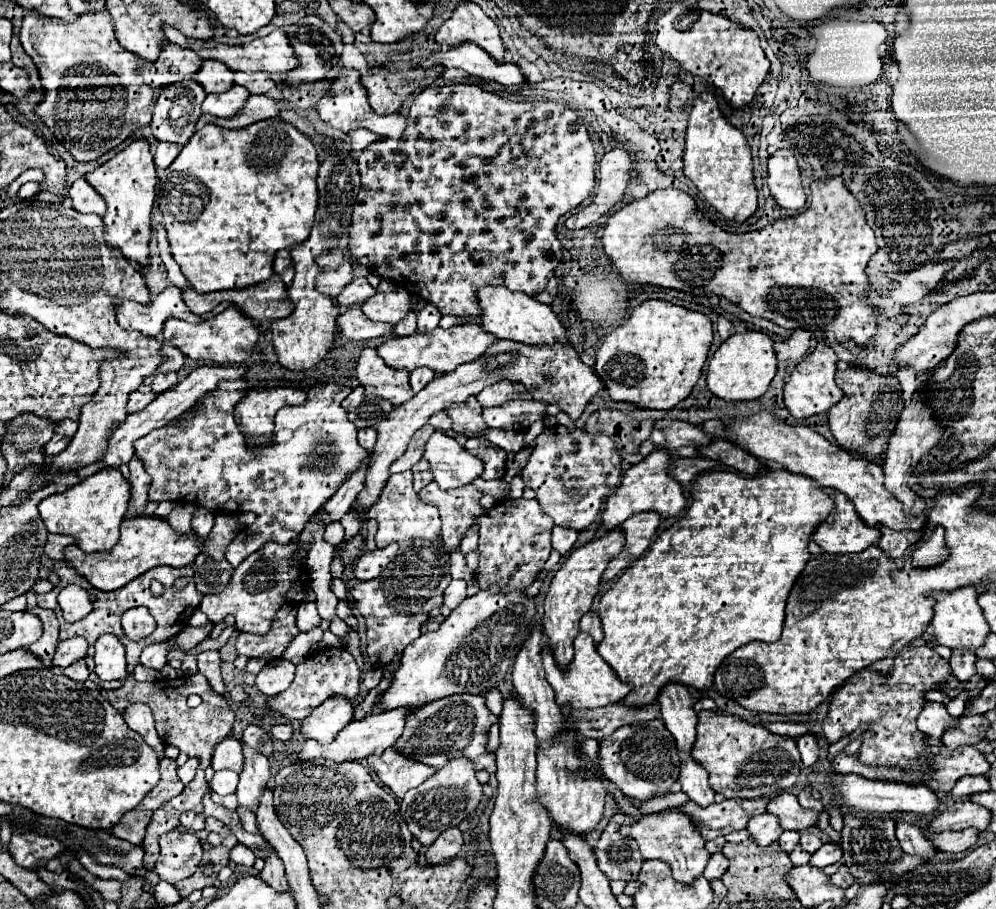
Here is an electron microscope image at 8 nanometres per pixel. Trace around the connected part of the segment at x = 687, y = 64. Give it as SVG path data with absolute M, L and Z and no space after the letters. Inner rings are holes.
M675 5L657 21L657 47L663 53L673 53L673 59L689 73L703 77L707 83L723 91L727 103L733 109L747 105L757 87L763 83L769 71L769 59L759 47L759 37L723 15L715 15L703 9L691 9Z

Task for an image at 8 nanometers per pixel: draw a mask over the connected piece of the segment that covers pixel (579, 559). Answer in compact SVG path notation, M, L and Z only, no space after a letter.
M621 527L605 531L601 537L595 537L587 541L585 545L571 551L567 561L561 565L561 569L551 579L551 585L545 595L545 615L543 615L543 627L549 637L549 647L555 655L555 661L559 667L567 667L573 659L573 639L579 633L579 619L589 611L595 595L599 593L601 575L607 569L609 561L615 559L625 545L625 533Z

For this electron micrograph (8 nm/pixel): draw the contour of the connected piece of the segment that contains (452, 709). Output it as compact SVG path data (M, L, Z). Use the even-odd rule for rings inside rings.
M451 695L441 701L433 701L409 713L405 717L405 731L395 741L395 749L405 757L441 769L447 761L455 757L471 759L476 771L486 770L490 774L496 772L494 753L485 751L487 731L497 721L497 717L487 709L485 697L481 695Z

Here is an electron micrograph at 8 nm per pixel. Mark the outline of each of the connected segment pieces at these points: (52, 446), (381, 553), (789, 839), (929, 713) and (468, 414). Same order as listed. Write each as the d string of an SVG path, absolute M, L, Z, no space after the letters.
M53 435L53 439L45 445L45 453L47 455L57 455L57 453L61 453L67 445L71 443L71 437L63 437L63 435Z
M395 543L387 545L385 549L365 551L365 555L361 555L359 561L353 567L355 577L361 579L361 581L375 579L383 569L387 569L387 565L393 561L393 557L397 555L397 551L399 551L399 547Z
M783 831L783 835L779 837L779 845L785 853L791 853L797 845L799 845L799 837L801 833L799 831Z
M925 703L921 715L917 717L917 727L935 739L939 739L945 733L945 729L953 727L955 723L957 717L951 717L943 703Z
M469 397L465 403L455 403L447 409L447 415L453 419L453 431L465 435L481 435L487 425L481 417L481 405L475 397Z

